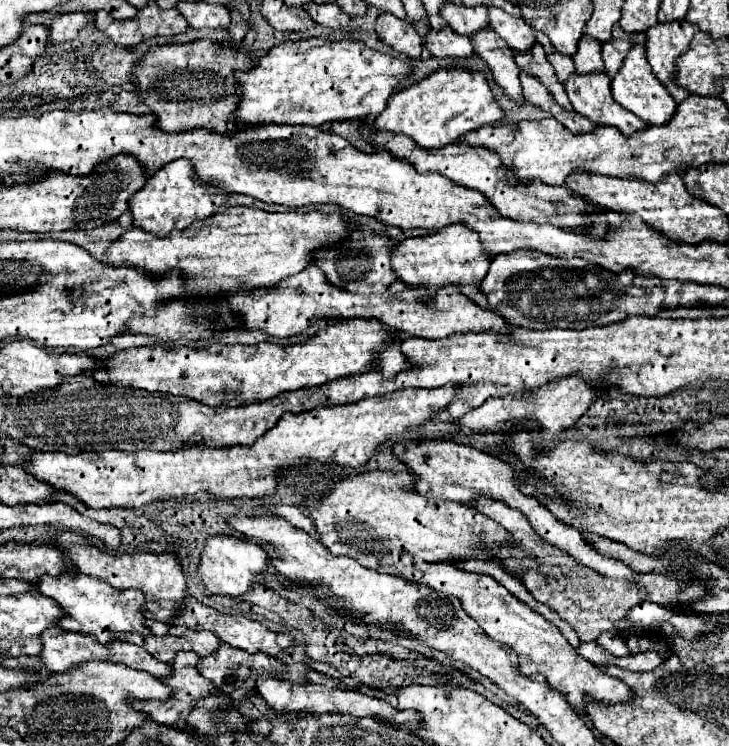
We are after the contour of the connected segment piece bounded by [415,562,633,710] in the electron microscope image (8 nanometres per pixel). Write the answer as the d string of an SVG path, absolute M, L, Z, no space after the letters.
M421 562L415 566L417 570L423 572L421 580L417 582L419 586L427 586L447 596L457 596L461 600L463 610L485 630L487 636L507 644L517 652L519 672L523 676L543 674L547 684L559 694L563 694L575 710L585 708L585 696L593 696L599 702L607 702L607 704L633 700L633 692L629 690L627 684L623 684L619 678L605 674L593 662L579 656L577 650L563 638L563 634L551 622L547 622L545 618L539 618L537 612L533 612L527 604L511 596L511 592L501 584L497 584L493 578L485 574L471 574L471 572L459 570L447 562L433 562L433 564Z

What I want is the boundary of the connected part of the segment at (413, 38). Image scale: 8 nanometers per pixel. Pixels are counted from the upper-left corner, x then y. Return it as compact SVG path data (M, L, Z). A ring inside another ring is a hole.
M379 14L377 18L377 36L391 46L393 50L407 54L409 58L419 58L421 50L423 50L423 40L417 34L417 30L413 28L411 22L407 20L399 20L393 14Z

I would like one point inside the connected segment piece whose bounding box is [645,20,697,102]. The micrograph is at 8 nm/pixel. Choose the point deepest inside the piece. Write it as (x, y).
(666, 42)

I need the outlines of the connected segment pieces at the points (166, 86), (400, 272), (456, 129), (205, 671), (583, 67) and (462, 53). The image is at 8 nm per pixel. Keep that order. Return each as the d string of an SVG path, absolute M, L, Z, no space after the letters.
M213 38L185 44L163 44L151 46L151 50L147 50L147 54L137 62L135 78L131 78L131 82L135 84L143 104L147 104L155 114L155 126L159 126L161 130L183 132L203 128L223 136L231 136L249 126L245 122L235 122L231 114L235 114L235 106L239 106L239 90L235 90L235 70L245 70L247 66L251 66L251 62L255 62L255 58L249 52L239 52L231 46L223 46Z
M451 224L435 234L407 238L399 242L391 252L391 264L399 280L407 286L423 286L431 292L447 284L479 284L489 270L491 258L493 254L483 248L479 234L471 232L471 228L463 224Z
M459 64L447 66L421 82L395 92L383 114L375 118L375 130L389 130L411 136L421 148L443 148L463 134L503 118L503 108L493 98L487 78Z
M225 642L219 644L217 652L199 658L199 674L209 682L213 682L215 686L219 686L223 694L231 694L233 690L237 690L237 686L241 686L251 672L263 670L263 672L279 674L285 668L287 666L275 660L273 656L247 654L245 650L227 646Z
M581 36L577 52L573 54L575 72L577 74L589 74L589 72L603 72L603 58L601 58L601 42L595 42L595 38Z
M449 26L443 30L429 30L425 36L425 48L437 58L467 58L473 54L471 40L455 34Z

